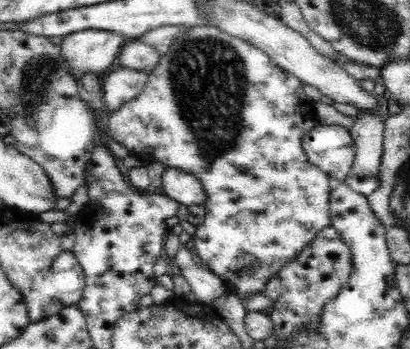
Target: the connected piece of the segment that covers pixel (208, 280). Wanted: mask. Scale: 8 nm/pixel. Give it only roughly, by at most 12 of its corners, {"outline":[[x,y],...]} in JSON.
{"outline":[[186,244],[174,263],[200,304],[225,293],[225,282],[193,261]]}

